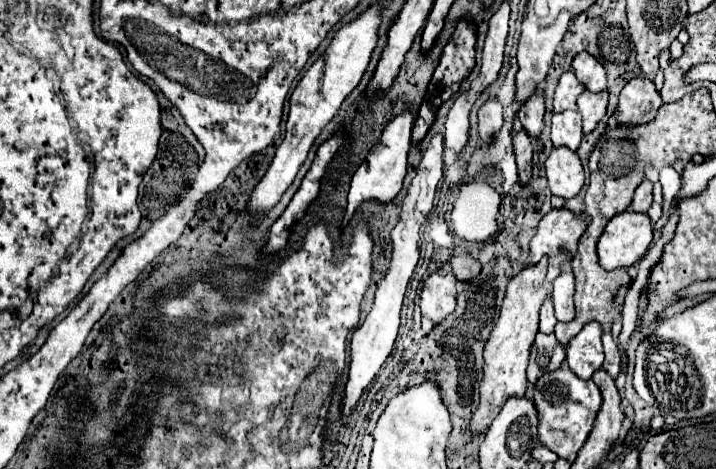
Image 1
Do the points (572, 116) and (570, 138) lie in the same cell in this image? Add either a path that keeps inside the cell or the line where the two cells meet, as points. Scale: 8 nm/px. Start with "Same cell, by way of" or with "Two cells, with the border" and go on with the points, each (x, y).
Same cell, by way of (570, 127)

